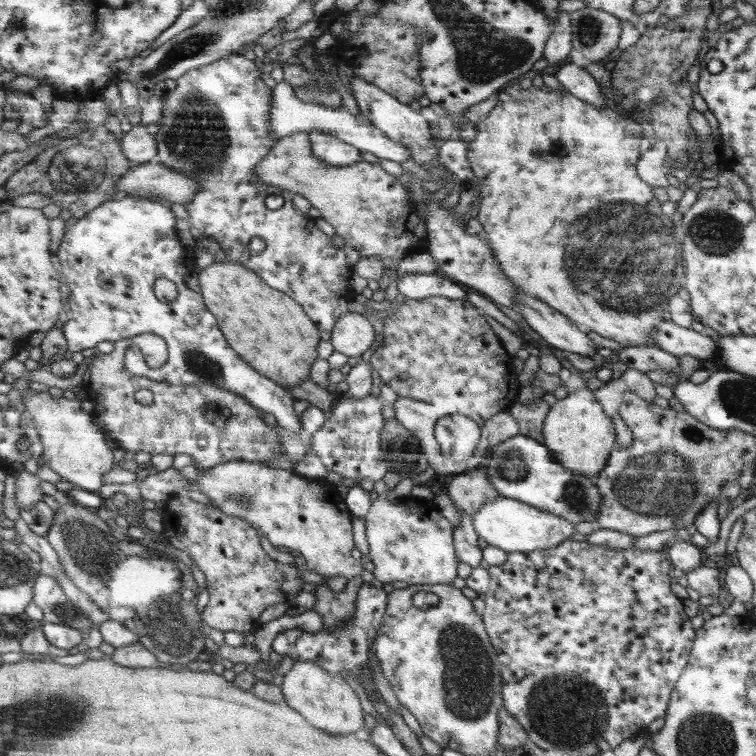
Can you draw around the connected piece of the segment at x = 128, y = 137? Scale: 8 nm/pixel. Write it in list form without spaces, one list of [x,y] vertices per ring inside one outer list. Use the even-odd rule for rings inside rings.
[[[134,125],[121,139],[122,153],[131,162],[141,165],[156,157],[157,142],[155,135],[146,131],[146,125]]]

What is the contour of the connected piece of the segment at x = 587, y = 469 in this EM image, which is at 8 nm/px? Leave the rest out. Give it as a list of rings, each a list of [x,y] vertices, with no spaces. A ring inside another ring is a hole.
[[[588,386],[568,393],[550,406],[542,428],[542,442],[554,453],[556,460],[564,468],[578,471],[587,477],[595,478],[612,452],[616,442],[616,432],[612,420],[604,413],[602,405]]]

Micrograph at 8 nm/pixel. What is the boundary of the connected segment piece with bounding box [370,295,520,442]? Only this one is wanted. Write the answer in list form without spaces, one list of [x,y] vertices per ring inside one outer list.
[[[428,295],[423,299],[405,298],[404,304],[398,306],[393,311],[386,313],[384,319],[384,339],[379,347],[371,355],[370,364],[378,374],[380,374],[384,384],[387,384],[402,398],[410,398],[414,400],[424,401],[432,403],[438,410],[442,410],[444,416],[452,416],[452,414],[462,414],[462,416],[468,416],[470,420],[474,420],[478,426],[480,426],[480,440],[482,441],[481,428],[482,424],[488,419],[491,419],[494,415],[498,415],[502,410],[509,410],[510,406],[514,404],[514,398],[518,396],[518,390],[520,390],[520,382],[518,382],[518,374],[514,372],[512,368],[512,358],[508,356],[508,352],[502,348],[498,336],[494,334],[494,330],[488,326],[488,322],[476,312],[476,308],[468,302],[462,302],[460,299],[451,299],[445,296]]]

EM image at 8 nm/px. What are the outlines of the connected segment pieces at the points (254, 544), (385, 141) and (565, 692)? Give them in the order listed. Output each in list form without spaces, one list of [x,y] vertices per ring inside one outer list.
[[[186,493],[170,498],[162,510],[164,531],[162,539],[170,546],[184,551],[200,568],[208,583],[209,602],[201,618],[222,632],[249,632],[259,625],[260,615],[272,604],[296,606],[296,596],[302,592],[302,570],[305,566],[280,564],[260,548],[260,538],[248,522],[229,516],[212,505],[194,502]]]
[[[282,82],[276,84],[276,88],[271,89],[271,108],[269,108],[270,123],[268,123],[268,134],[276,138],[290,139],[294,133],[308,133],[310,130],[318,130],[324,134],[330,134],[334,138],[344,140],[346,144],[355,145],[363,152],[370,152],[380,159],[386,159],[397,163],[403,163],[409,160],[410,150],[402,146],[396,140],[390,140],[382,130],[376,128],[369,119],[362,115],[354,115],[342,107],[330,108],[318,104],[304,103],[298,100],[293,89]]]
[[[564,540],[564,543],[555,548],[540,549],[532,552],[512,552],[507,554],[506,560],[499,566],[490,566],[489,590],[484,593],[485,609],[482,614],[484,624],[491,637],[491,644],[498,652],[497,661],[501,663],[500,676],[503,677],[503,697],[506,710],[516,717],[516,720],[528,732],[528,738],[536,746],[550,753],[556,750],[585,750],[594,755],[602,750],[613,750],[624,740],[638,734],[642,728],[652,724],[656,718],[666,715],[670,692],[675,690],[682,670],[686,670],[688,652],[692,650],[694,630],[690,618],[684,612],[682,602],[670,590],[670,562],[668,552],[661,549],[659,552],[640,551],[636,548],[610,549],[604,546]]]

